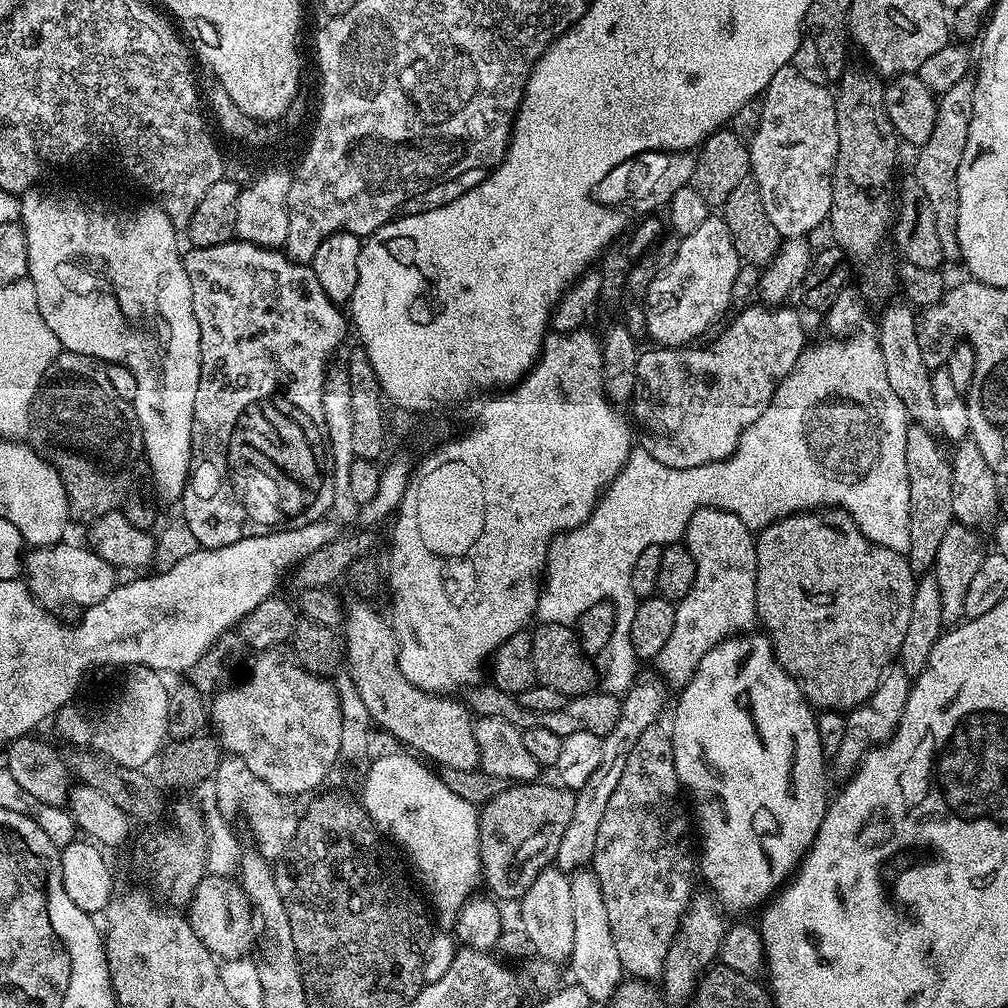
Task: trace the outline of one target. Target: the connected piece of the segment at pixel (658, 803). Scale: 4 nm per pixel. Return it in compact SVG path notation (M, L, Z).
M659 723L651 724L646 730L642 730L641 736L638 737L638 742L634 745L634 751L631 752L630 758L626 758L626 774L622 774L622 779L618 781L618 787L614 789L614 794L610 797L610 803L606 806L606 814L602 818L602 822L598 826L598 842L596 843L596 849L594 850L594 854L592 855L592 859L590 861L591 871L596 873L596 877L598 878L598 882L602 886L602 898L606 902L606 914L610 918L610 930L614 934L614 947L618 949L618 958L622 962L622 966L624 967L625 973L631 974L637 980L647 980L649 982L656 982L663 977L664 974L664 959L666 958L668 951L670 950L670 946L674 942L674 938L676 937L676 931L680 928L680 921L684 919L684 916L688 913L688 905L692 903L692 898L694 895L694 889L692 889L692 872L697 871L698 864L694 859L694 844L688 841L688 824L690 828L690 820L684 817L684 808L680 805L680 795L682 796L682 789L680 787L680 779L678 778L678 774L676 773L676 767L674 766L674 750L672 749L672 734L671 731L667 727L660 728L661 725Z

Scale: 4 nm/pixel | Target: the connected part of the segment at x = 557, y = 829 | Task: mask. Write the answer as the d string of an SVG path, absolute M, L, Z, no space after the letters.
M516 782L490 798L480 813L480 871L487 891L497 901L519 901L534 886L534 878L555 861L558 842L566 834L575 795L563 786L541 782Z

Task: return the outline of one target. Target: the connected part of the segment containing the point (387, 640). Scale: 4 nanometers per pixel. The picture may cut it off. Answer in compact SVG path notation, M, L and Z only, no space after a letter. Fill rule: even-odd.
M368 604L347 605L342 635L346 645L346 668L352 671L351 683L366 704L373 725L380 727L381 724L394 739L405 744L401 744L405 749L427 758L433 765L440 764L441 769L479 768L478 742L472 729L474 716L467 703L460 701L459 704L456 701L459 699L423 692L402 674L396 661L396 634L385 617L383 620Z

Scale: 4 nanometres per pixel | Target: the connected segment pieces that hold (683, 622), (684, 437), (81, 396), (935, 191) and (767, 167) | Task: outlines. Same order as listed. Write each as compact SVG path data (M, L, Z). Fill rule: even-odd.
M699 508L690 518L688 529L682 537L689 554L694 558L696 567L696 581L686 594L676 604L676 617L674 618L674 634L666 641L666 646L656 656L655 667L658 666L659 675L676 690L683 689L685 684L700 668L702 658L714 646L718 646L729 636L744 634L753 623L757 623L756 615L756 542L753 529L747 528L740 516L726 510L717 508Z
M759 306L760 308L748 308L709 348L696 348L700 346L685 346L682 348L666 348L663 346L652 346L652 349L641 351L638 358L638 366L636 367L636 381L634 382L634 390L630 401L630 409L636 415L635 427L638 429L638 436L642 439L642 447L652 455L658 462L662 462L662 466L670 466L671 468L693 468L694 466L706 466L710 462L718 462L724 460L727 456L733 456L736 447L740 445L742 434L746 430L746 426L750 426L760 417L762 410L766 410L766 406L772 401L772 395L776 393L776 386L780 381L784 380L790 374L790 370L794 370L794 366L798 362L798 358L803 354L806 347L804 341L804 324L800 321L800 316L794 309L789 306Z
M61 350L54 358L54 362L48 368L48 375L42 385L42 395L38 400L38 412L40 408L40 416L44 420L48 420L53 416L56 419L56 424L60 429L57 430L56 436L60 440L40 440L35 441L34 447L45 460L55 464L56 471L59 472L62 482L64 483L64 489L68 495L68 507L70 509L70 516L73 521L84 520L83 522L91 522L98 519L100 516L107 512L115 512L124 503L124 497L128 495L130 491L130 485L132 476L128 471L135 466L136 463L141 463L144 456L144 439L142 438L142 430L138 426L138 418L136 417L136 406L133 401L121 398L117 392L113 389L112 383L110 383L110 377L106 375L105 361L95 360L93 356L87 356L81 352L66 352Z
M966 78L939 93L936 102L934 134L919 145L916 156L914 183L926 190L930 206L934 210L934 222L938 226L938 242L942 242L945 257L960 255L958 240L958 166L962 166L962 154L966 154L966 138L970 138L970 118L974 110L975 79Z
M792 67L778 70L770 78L768 89L762 94L762 123L758 134L750 142L748 153L752 159L751 179L755 180L762 194L762 206L766 206L766 218L770 218L774 230L782 238L804 238L821 223L827 221L832 208L832 171L838 158L838 122L836 101L831 91L822 84L802 78Z

